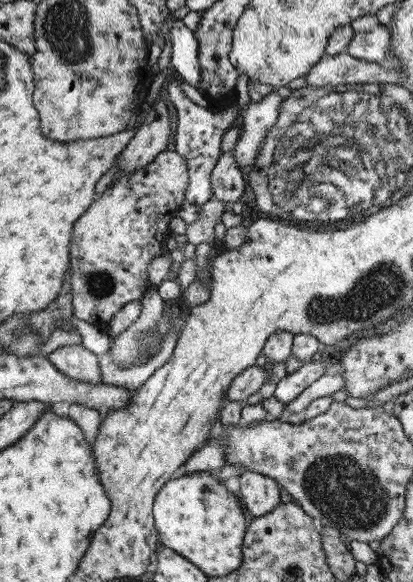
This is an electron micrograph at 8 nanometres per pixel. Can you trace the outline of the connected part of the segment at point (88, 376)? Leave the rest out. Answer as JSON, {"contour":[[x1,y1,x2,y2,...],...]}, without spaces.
{"contour":[[82,344,57,347,46,358,70,379,92,385,102,383,96,355,85,349]]}

